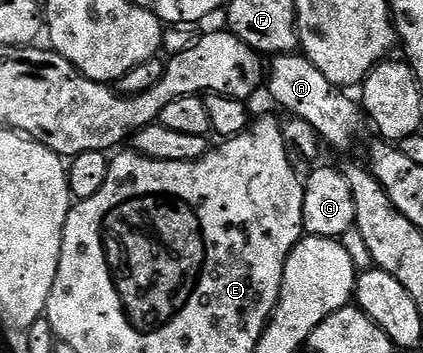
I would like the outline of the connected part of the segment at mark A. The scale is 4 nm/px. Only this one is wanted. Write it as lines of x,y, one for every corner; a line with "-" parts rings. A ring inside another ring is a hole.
304,53
278,54
267,66
267,90
269,94
282,106
286,115
307,120
311,128
320,136
322,143
345,150
357,138
363,122
363,110
356,101
348,98
346,91
331,84
315,64
305,57

